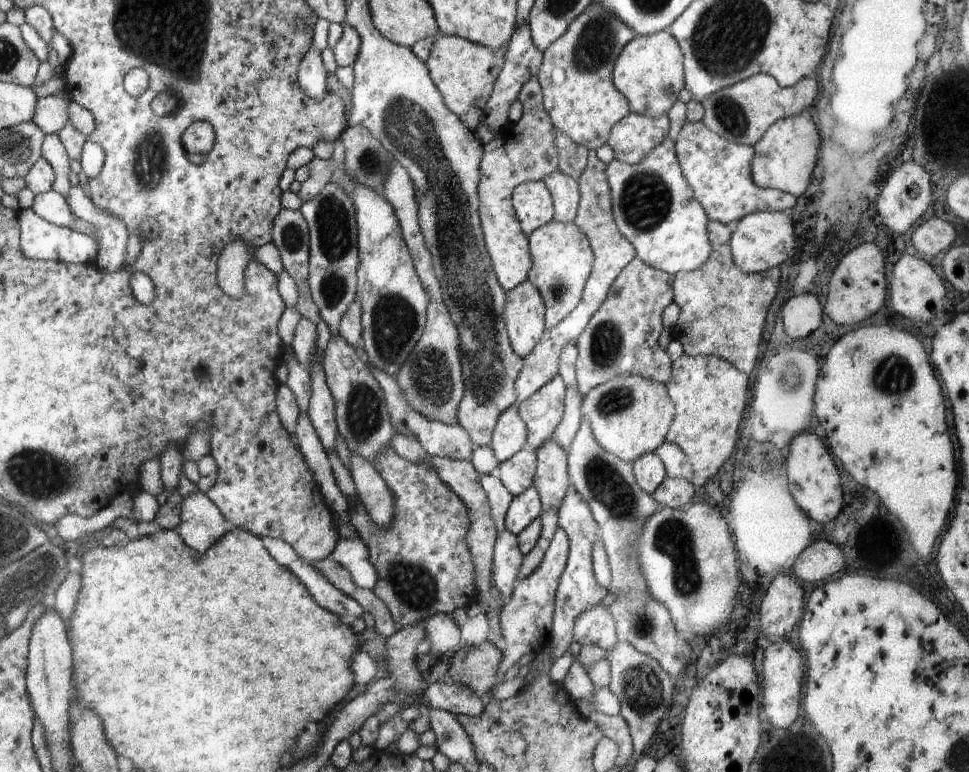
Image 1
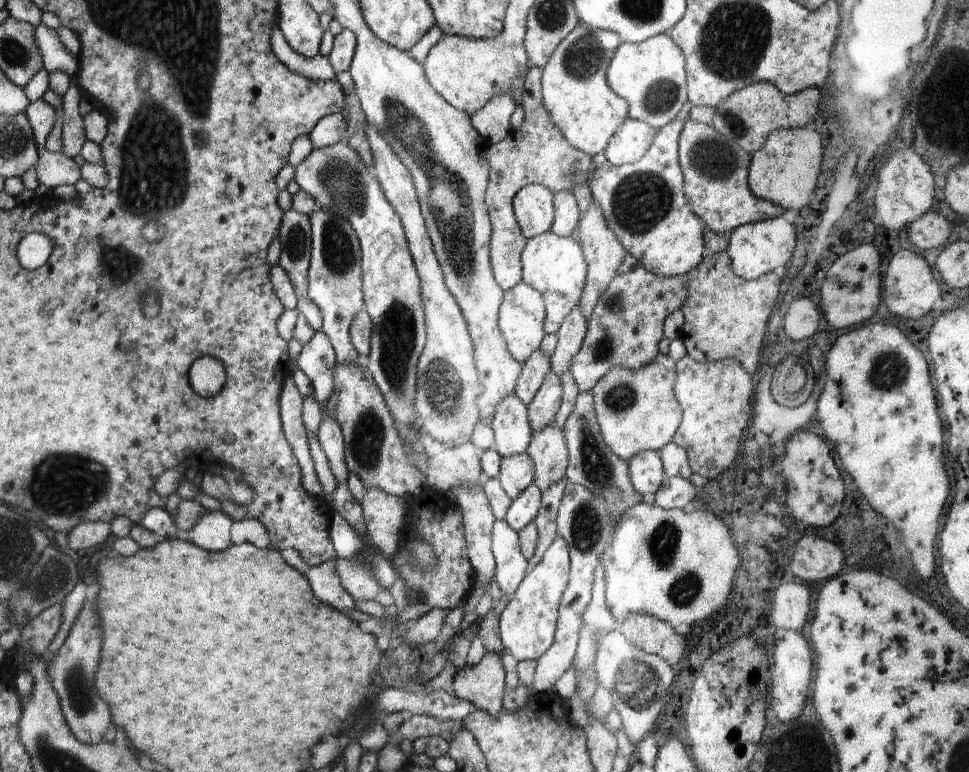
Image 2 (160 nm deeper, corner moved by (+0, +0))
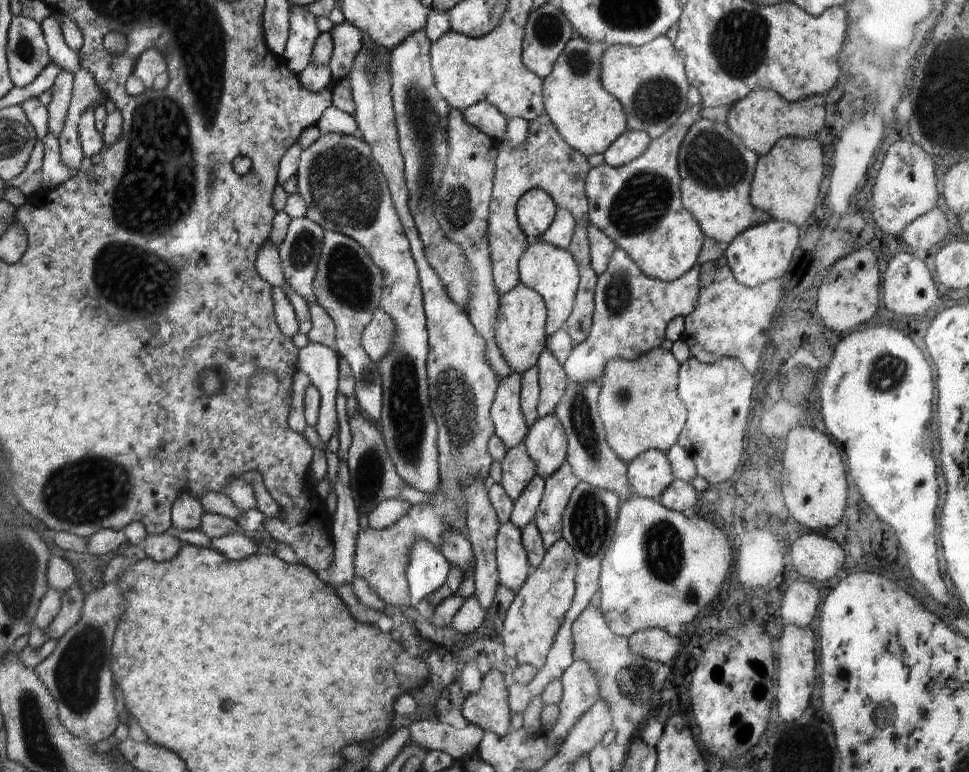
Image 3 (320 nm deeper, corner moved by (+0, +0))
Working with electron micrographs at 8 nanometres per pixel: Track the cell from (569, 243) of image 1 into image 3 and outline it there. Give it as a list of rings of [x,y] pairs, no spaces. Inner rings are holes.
[[[530,240],[518,264],[519,280],[524,286],[536,290],[547,309],[545,332],[547,337],[564,329],[572,313],[580,282],[580,268],[569,249],[556,248],[544,240]]]

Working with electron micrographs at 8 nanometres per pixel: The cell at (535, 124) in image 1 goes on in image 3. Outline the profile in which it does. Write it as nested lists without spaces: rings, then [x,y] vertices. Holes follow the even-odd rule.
[[[545,112],[528,122],[528,138],[524,146],[510,148],[503,141],[497,144],[493,190],[489,203],[488,243],[492,277],[498,294],[504,295],[520,283],[518,264],[530,241],[518,225],[518,200],[532,188],[544,188],[557,208],[572,212],[577,222],[584,222],[586,216],[589,216],[585,182],[590,170],[587,157],[562,140]]]

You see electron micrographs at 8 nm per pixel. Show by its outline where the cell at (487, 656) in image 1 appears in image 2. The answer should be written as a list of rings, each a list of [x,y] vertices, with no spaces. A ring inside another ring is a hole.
[[[486,652],[478,665],[458,670],[453,684],[455,696],[472,703],[476,710],[498,717],[503,710],[502,701],[508,696],[505,673],[500,656]]]

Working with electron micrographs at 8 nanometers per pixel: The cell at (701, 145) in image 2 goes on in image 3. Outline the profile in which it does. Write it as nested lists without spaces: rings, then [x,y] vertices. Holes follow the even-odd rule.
[[[703,118],[688,130],[678,154],[678,172],[682,176],[681,202],[700,224],[705,237],[727,246],[740,232],[771,220],[768,212],[756,208],[750,201],[758,158],[726,123]]]

